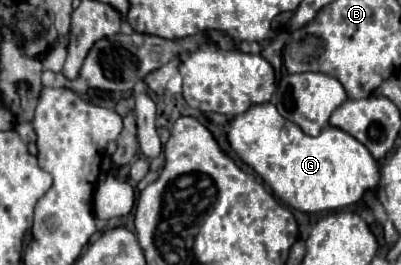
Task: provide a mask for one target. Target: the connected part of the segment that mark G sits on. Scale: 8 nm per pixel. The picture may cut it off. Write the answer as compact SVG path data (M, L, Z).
M270 103L256 105L248 113L232 117L228 129L228 141L232 149L238 153L238 157L268 183L268 187L278 199L304 213L322 213L322 211L356 207L366 193L374 193L380 185L380 169L376 165L376 159L358 139L354 139L346 131L340 131L338 127L326 127L320 131L320 135L310 137L304 131L300 131L296 123L284 119Z

